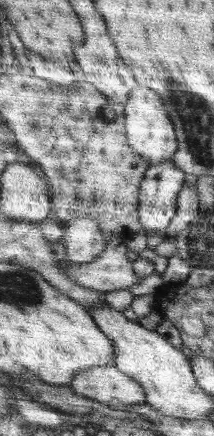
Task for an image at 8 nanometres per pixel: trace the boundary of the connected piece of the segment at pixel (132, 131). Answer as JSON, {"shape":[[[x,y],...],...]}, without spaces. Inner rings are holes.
{"shape":[[[139,87],[131,94],[127,106],[127,133],[129,143],[140,155],[150,160],[151,164],[175,159],[180,149],[175,121],[170,117],[170,110],[158,91],[150,87]]]}

